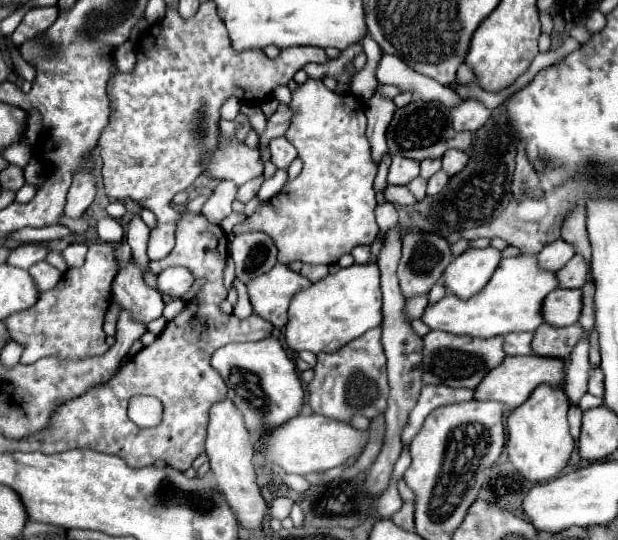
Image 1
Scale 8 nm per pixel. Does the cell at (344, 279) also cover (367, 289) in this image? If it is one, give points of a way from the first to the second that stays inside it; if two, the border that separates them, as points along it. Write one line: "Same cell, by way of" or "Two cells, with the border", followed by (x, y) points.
Same cell, by way of (370, 285)

